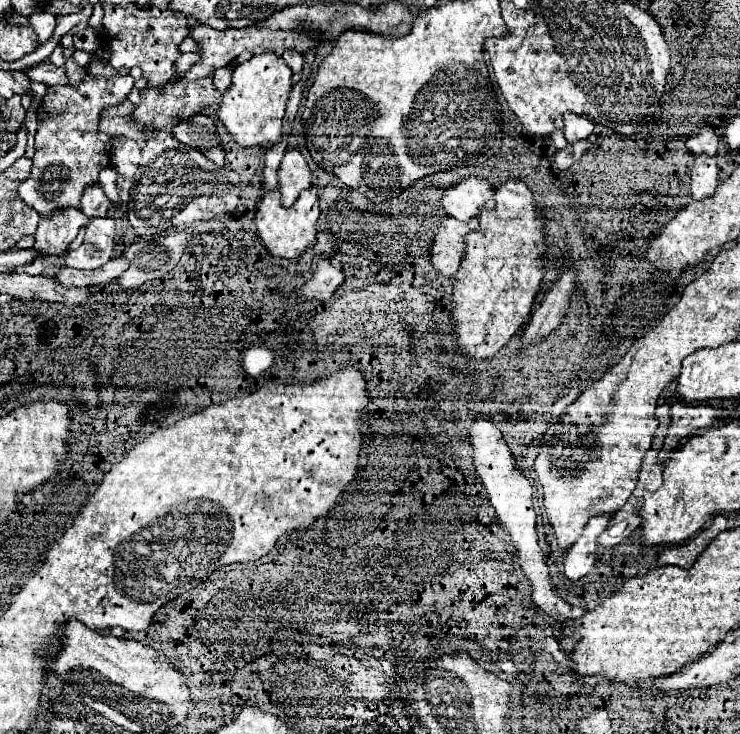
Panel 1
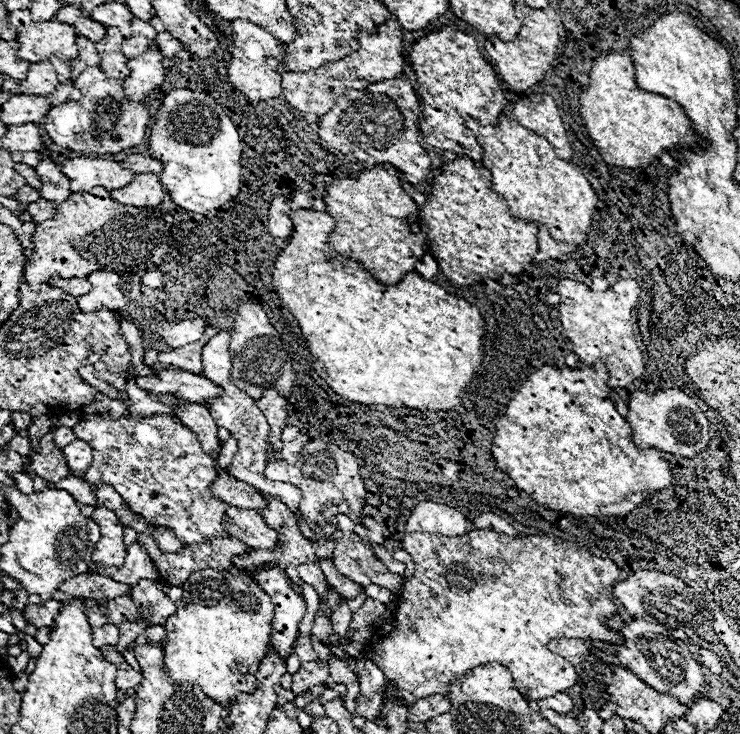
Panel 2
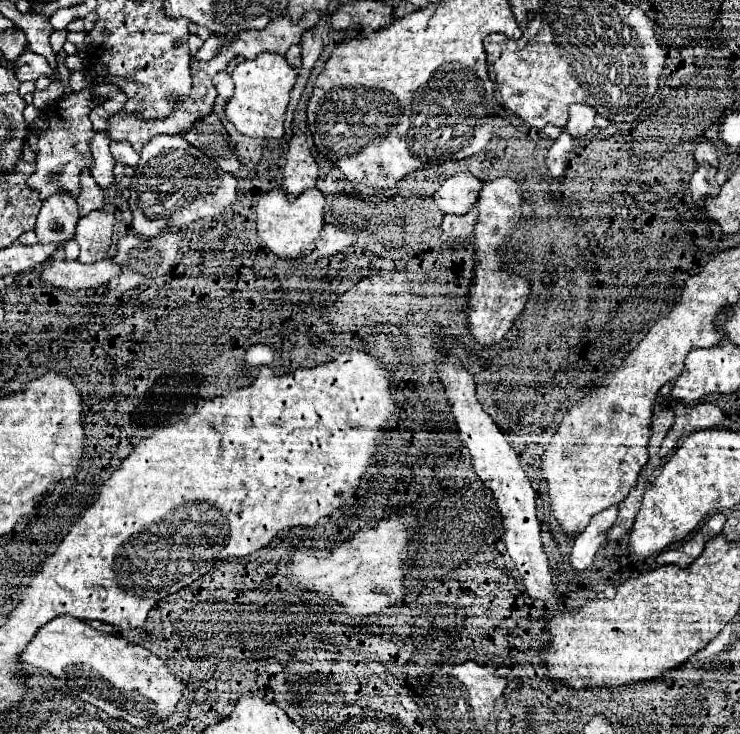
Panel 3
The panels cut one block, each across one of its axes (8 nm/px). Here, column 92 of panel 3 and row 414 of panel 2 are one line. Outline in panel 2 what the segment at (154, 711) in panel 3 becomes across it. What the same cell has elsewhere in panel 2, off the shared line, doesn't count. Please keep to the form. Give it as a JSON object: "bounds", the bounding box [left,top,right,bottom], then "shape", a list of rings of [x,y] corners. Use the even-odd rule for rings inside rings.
{"bounds":[628,388,710,458],"shape":[[[678,388],[660,390],[656,394],[648,392],[632,392],[628,402],[628,424],[632,426],[632,434],[638,446],[652,446],[660,452],[670,452],[680,458],[694,458],[706,450],[710,442],[710,424],[706,414],[698,408],[698,404]]]}

